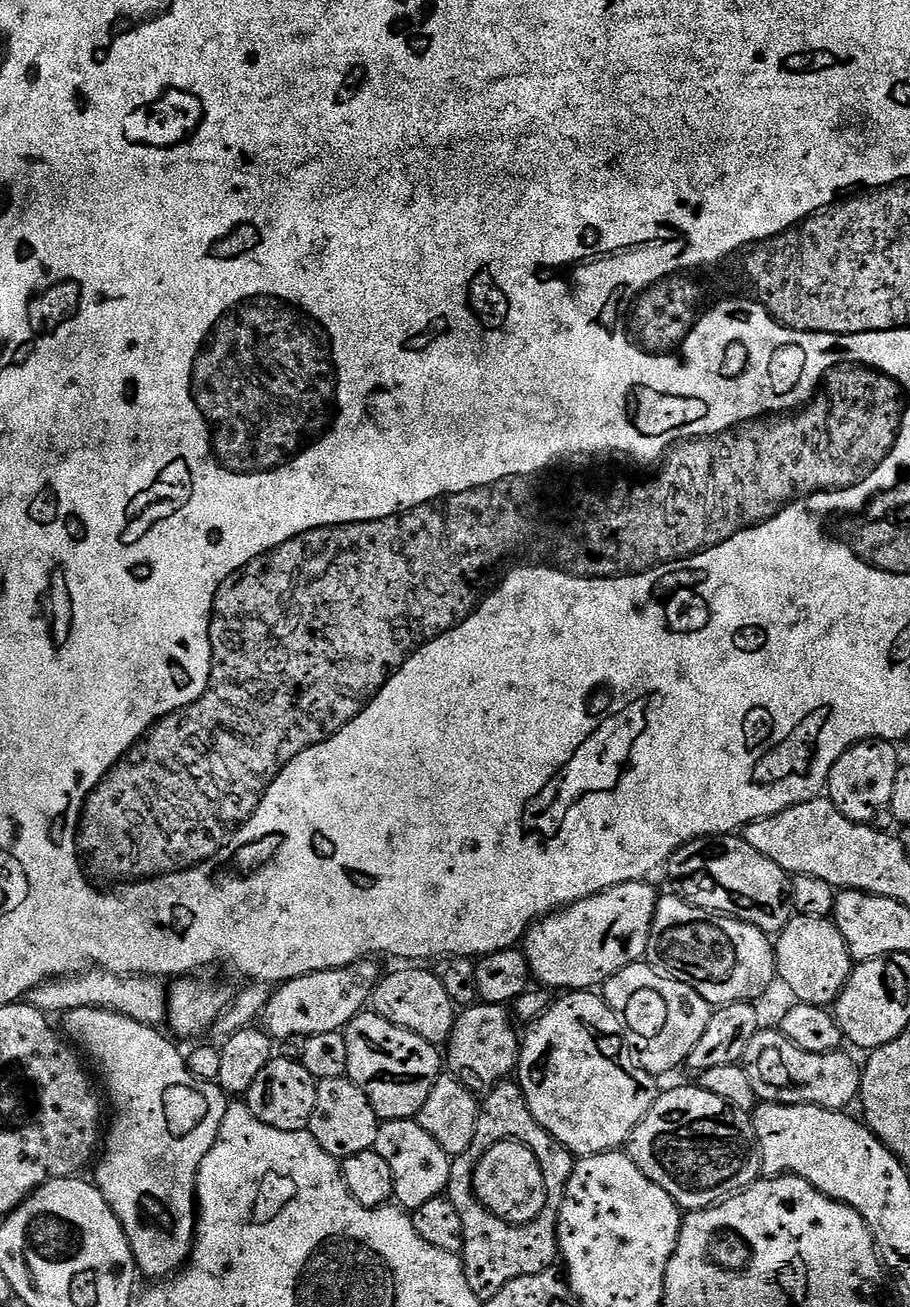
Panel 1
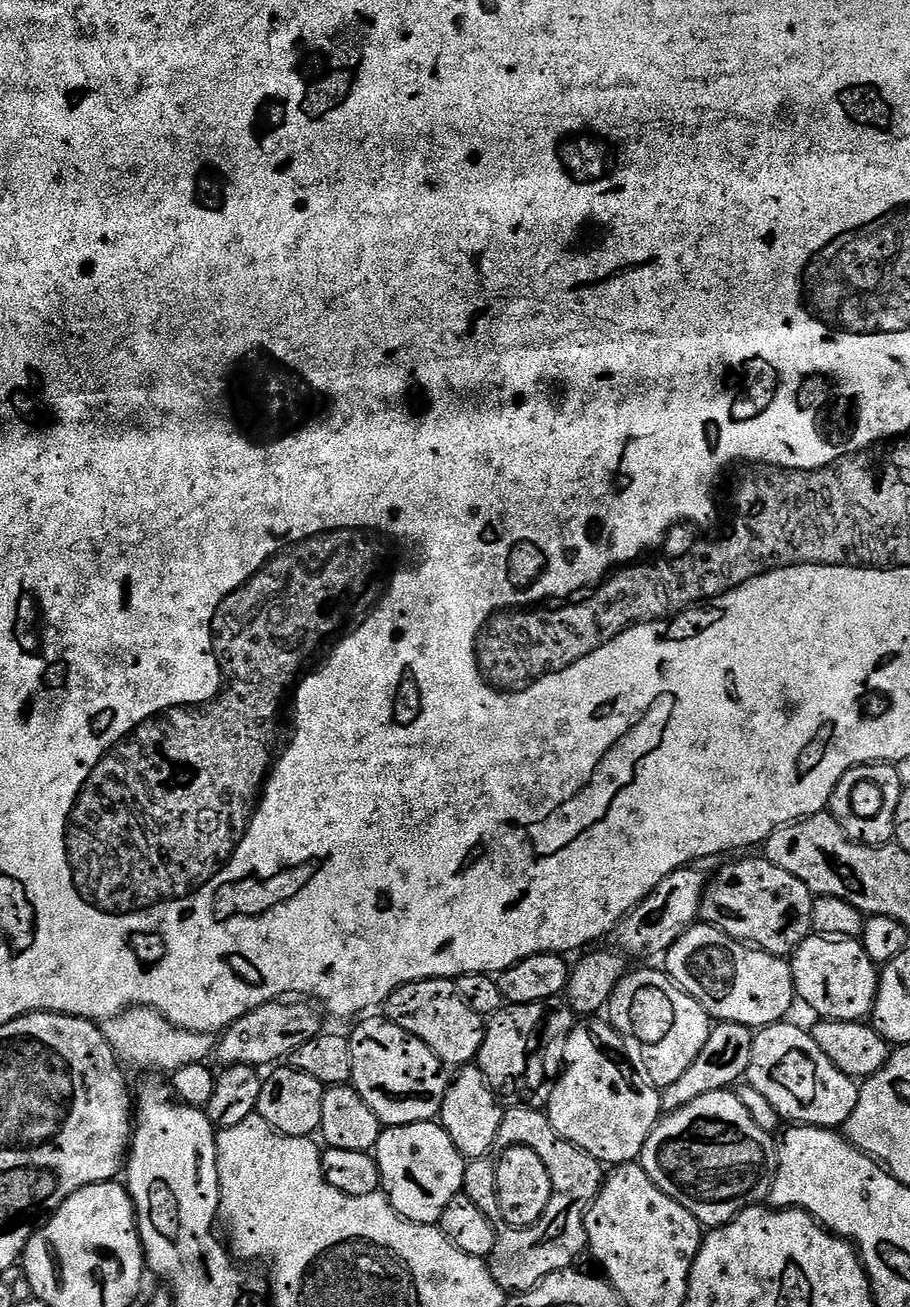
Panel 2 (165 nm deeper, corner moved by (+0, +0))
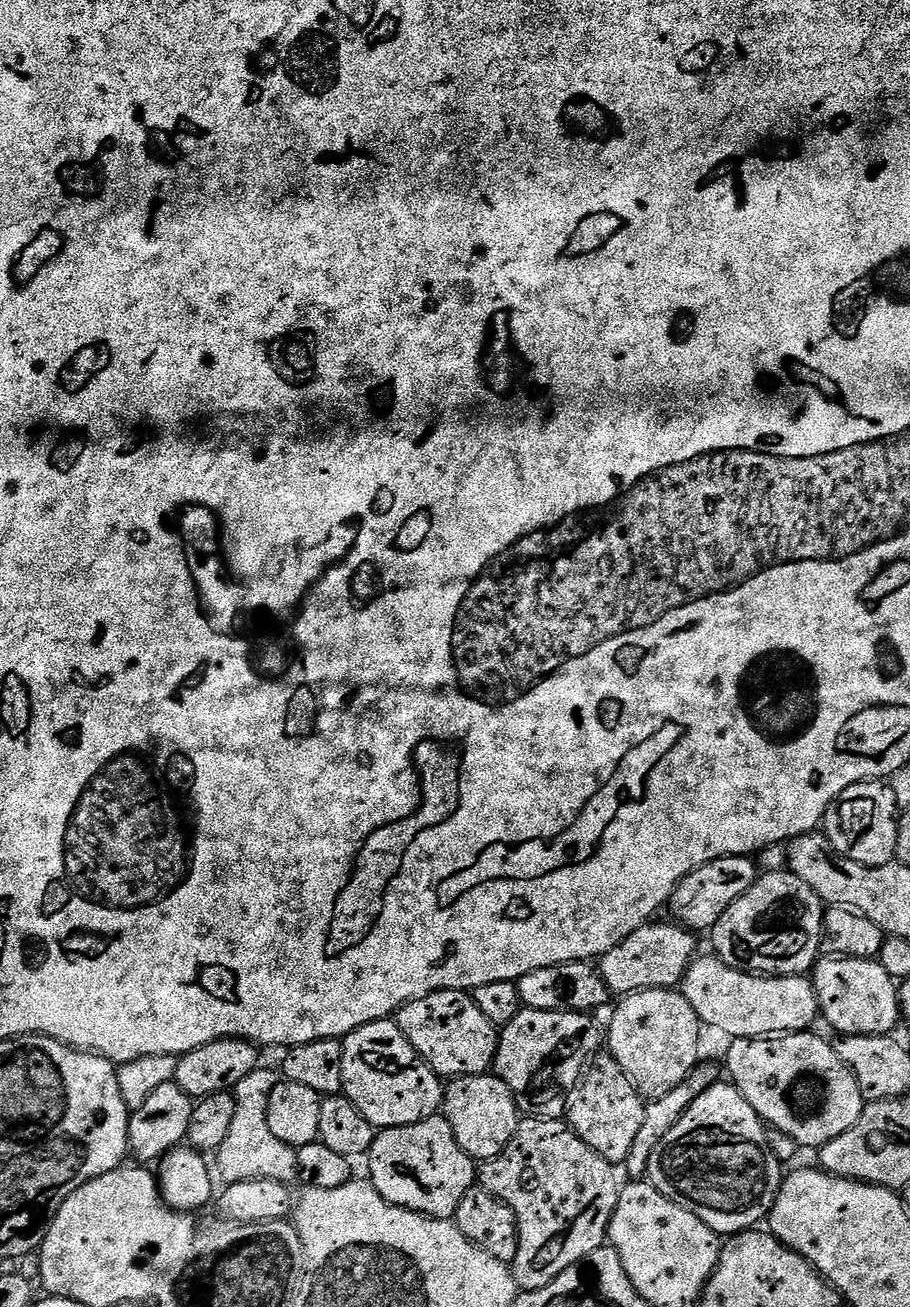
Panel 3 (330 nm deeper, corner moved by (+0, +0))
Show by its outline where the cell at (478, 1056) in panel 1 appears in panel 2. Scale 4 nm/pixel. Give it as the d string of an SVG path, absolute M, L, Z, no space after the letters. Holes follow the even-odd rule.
M563 999L547 1003L508 1004L487 1017L475 1065L497 1097L520 1102L544 1084L544 1040L567 1037L574 1027L574 1013Z

